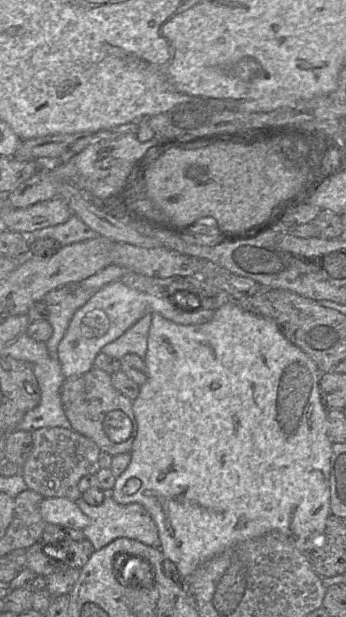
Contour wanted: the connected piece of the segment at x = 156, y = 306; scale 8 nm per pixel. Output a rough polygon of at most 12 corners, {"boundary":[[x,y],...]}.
{"boundary":[[120,280],[73,315],[58,345],[65,378],[94,367],[102,348],[145,314],[202,324],[215,310],[177,307],[173,297]]}

